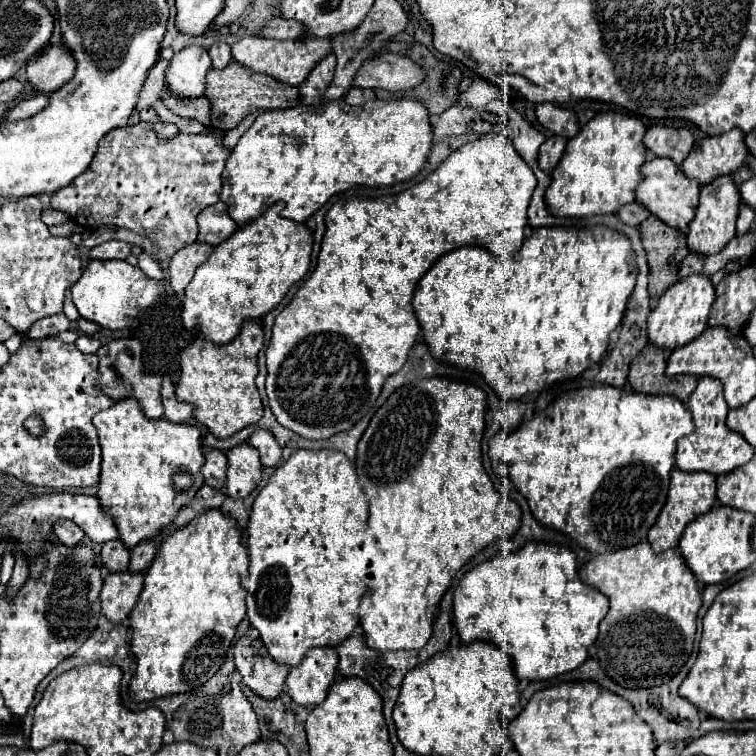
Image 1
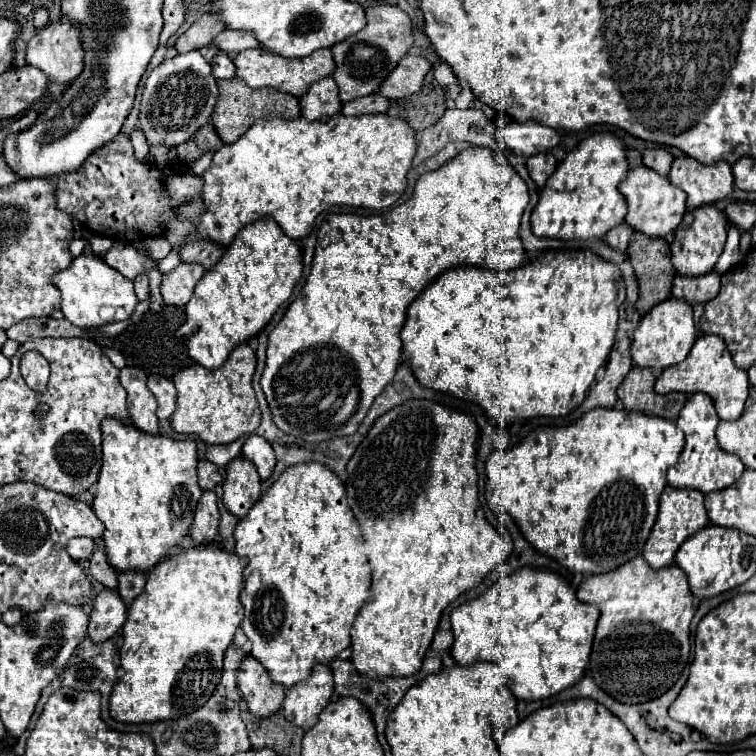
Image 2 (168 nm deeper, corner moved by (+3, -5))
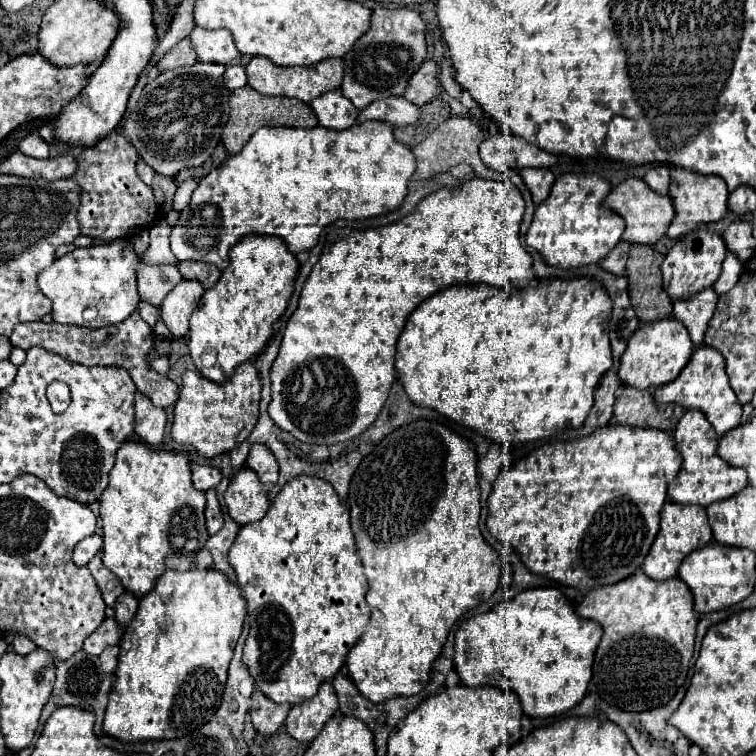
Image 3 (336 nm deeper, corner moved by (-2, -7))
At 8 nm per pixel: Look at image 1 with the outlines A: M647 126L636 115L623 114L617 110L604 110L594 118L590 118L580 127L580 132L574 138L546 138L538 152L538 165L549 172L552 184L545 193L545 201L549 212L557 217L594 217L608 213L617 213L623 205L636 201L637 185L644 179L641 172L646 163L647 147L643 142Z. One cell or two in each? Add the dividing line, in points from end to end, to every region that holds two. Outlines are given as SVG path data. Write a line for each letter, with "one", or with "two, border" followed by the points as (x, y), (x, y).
A: two, border (568, 139), (556, 166), (549, 172)

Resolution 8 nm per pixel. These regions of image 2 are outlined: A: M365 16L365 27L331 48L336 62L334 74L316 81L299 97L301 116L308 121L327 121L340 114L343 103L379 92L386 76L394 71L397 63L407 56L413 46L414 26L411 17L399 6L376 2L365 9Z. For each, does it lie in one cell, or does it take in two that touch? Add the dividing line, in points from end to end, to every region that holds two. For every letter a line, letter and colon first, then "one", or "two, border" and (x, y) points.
A: two, border (331, 75), (337, 84), (338, 96), (342, 104)

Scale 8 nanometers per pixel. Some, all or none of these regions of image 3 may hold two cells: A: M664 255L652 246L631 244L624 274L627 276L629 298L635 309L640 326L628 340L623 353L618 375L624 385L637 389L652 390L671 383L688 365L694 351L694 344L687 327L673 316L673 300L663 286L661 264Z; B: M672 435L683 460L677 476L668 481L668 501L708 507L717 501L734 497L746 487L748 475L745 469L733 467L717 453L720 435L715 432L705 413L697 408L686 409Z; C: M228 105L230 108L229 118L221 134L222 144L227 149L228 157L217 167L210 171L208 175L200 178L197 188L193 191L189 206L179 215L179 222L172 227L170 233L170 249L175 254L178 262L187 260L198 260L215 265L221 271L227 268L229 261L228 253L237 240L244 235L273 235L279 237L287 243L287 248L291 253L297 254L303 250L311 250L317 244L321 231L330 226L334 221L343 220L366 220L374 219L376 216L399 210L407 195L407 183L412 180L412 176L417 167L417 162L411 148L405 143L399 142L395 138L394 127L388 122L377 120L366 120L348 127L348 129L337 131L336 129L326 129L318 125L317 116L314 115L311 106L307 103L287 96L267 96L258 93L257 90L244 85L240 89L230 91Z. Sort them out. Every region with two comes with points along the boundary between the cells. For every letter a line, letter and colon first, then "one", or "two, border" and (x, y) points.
A: two, border (671, 314), (655, 319), (640, 324)
B: one
C: two, border (317, 125), (310, 127), (261, 126), (238, 152), (228, 156)

